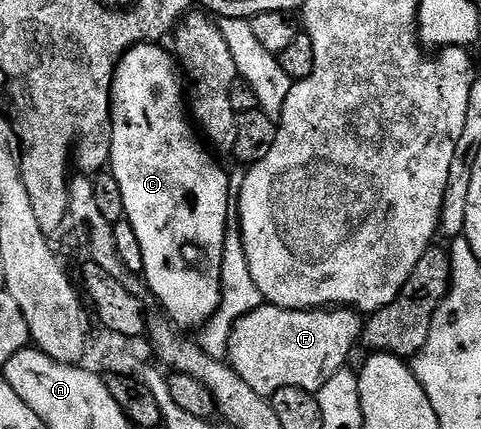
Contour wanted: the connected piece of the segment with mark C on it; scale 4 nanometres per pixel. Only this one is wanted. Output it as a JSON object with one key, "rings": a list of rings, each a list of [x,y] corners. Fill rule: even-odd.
{"rings":[[[147,44],[145,46],[133,46],[128,53],[118,62],[114,73],[114,86],[110,90],[110,112],[112,126],[112,148],[108,165],[109,173],[114,175],[116,184],[120,184],[120,196],[124,196],[124,218],[132,224],[132,232],[136,232],[136,240],[140,242],[140,252],[144,254],[145,289],[154,293],[156,301],[162,305],[161,313],[183,331],[197,331],[206,325],[206,321],[213,316],[222,299],[222,257],[224,256],[224,244],[226,243],[226,226],[228,212],[232,208],[232,187],[230,174],[216,162],[215,155],[199,139],[194,139],[190,131],[191,119],[188,117],[188,102],[184,97],[184,82],[180,77],[180,67],[171,51],[165,50],[162,44]]]}

